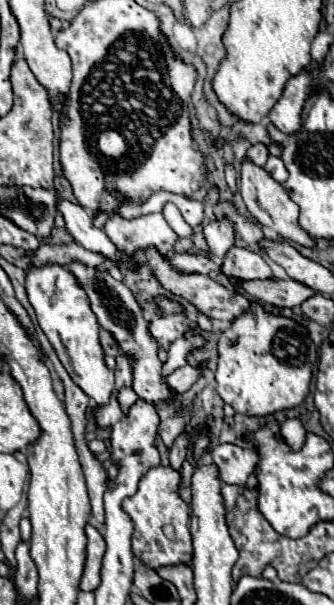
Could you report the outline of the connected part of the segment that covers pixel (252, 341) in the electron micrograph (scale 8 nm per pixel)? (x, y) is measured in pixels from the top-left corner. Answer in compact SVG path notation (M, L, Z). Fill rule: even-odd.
M261 301L249 303L249 309L221 333L217 365L217 393L237 413L271 415L281 409L297 407L309 393L317 347L309 339L305 325L291 317L265 311Z

